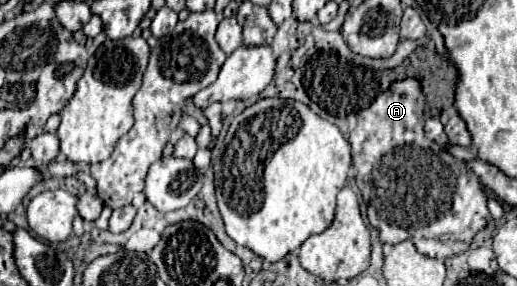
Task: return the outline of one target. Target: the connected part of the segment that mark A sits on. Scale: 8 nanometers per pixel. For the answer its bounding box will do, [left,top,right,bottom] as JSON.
[349,79,491,257]

